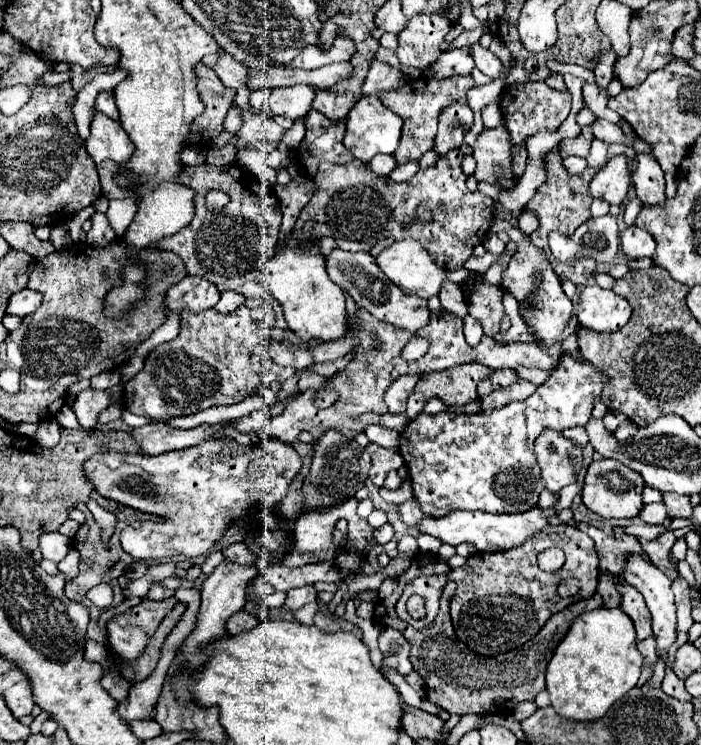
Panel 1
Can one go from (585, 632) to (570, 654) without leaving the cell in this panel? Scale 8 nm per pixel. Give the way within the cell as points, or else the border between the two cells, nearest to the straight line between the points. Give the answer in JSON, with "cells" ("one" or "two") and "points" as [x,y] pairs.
{"cells":"one","points":[[585,645]]}

